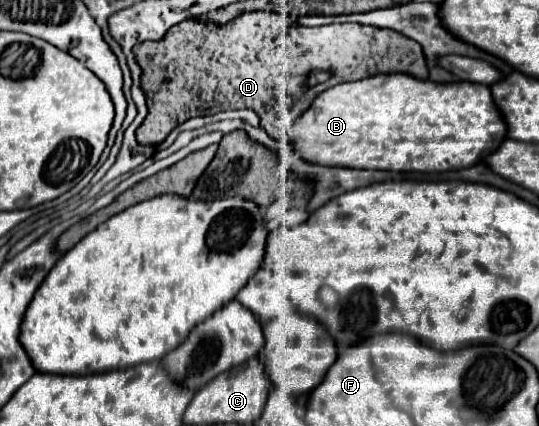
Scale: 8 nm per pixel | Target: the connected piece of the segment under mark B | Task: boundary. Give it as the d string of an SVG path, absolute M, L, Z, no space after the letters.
M393 75L393 77L367 77L365 81L353 81L353 83L341 83L335 85L327 91L323 91L321 95L315 97L315 101L311 103L311 107L299 115L291 127L291 139L295 143L295 149L299 151L301 159L305 161L313 161L315 165L323 165L323 167L347 167L347 169L381 169L381 171L397 171L397 173L443 173L449 169L465 169L471 167L479 161L483 161L489 153L493 153L493 149L497 149L497 145L501 145L501 141L507 135L507 125L501 119L501 113L497 111L497 107L493 105L493 97L491 97L491 89L487 85L479 85L479 83L449 83L449 85L441 85L441 83L433 83L433 81L413 81L413 77L401 77L401 75Z

